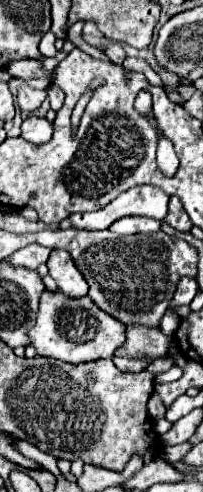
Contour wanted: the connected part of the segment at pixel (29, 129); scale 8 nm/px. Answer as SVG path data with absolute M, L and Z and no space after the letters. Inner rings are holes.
M29 115L21 123L21 137L27 139L29 143L47 143L53 135L53 125L45 117Z

